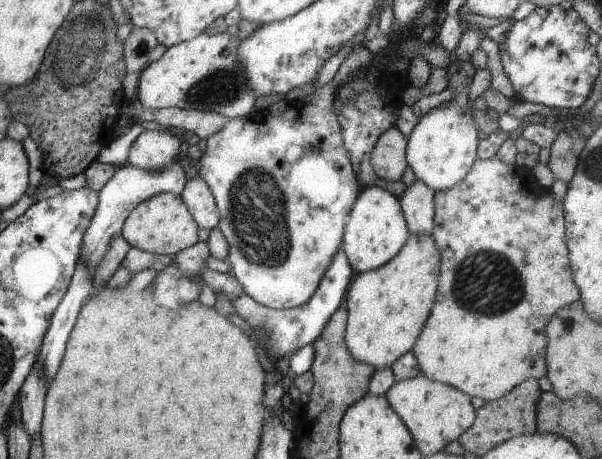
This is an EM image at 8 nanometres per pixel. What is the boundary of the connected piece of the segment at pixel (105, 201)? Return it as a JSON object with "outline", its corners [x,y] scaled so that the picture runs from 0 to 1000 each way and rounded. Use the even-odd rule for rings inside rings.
{"outline":[[[304,309],[299,316],[297,344],[281,353],[279,362],[274,362],[269,370],[249,375],[218,357],[204,357],[163,416],[163,440],[138,510],[130,547],[130,564],[135,571],[140,569],[143,588],[151,603],[154,603],[164,571],[169,566],[171,553],[178,547],[181,523],[199,508],[208,475],[229,442],[267,418],[299,425],[309,401],[307,366],[314,351],[307,338],[311,318],[311,312]]]}

